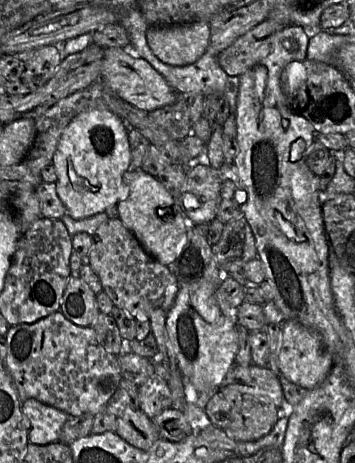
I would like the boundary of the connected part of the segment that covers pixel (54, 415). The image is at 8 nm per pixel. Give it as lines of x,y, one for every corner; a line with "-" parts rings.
27,399
21,404
27,422
28,440
32,444
46,445
58,442
61,430
69,416
36,399

